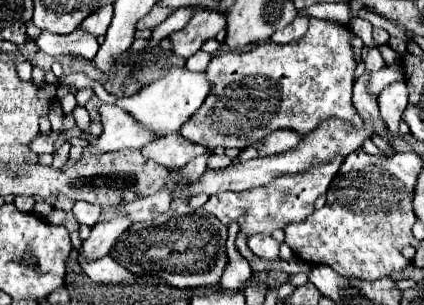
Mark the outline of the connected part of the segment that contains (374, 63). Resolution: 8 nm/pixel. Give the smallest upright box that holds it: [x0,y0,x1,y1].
[364,47,384,73]

